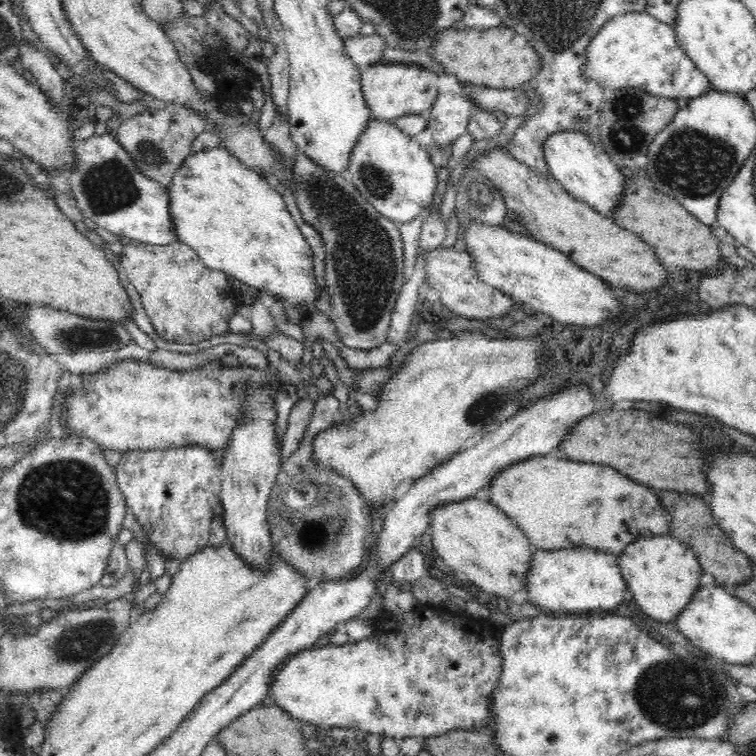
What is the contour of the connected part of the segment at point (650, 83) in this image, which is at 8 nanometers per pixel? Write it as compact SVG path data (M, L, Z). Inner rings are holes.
M644 12L616 14L600 28L588 48L584 76L612 90L638 88L669 99L696 98L708 92L708 77L680 47L674 26Z

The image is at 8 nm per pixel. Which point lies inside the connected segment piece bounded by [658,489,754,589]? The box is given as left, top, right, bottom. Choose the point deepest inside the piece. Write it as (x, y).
(692, 522)

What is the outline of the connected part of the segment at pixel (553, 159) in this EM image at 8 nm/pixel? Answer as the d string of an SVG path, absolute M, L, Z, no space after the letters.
M576 130L560 131L550 134L544 142L544 160L552 176L560 182L574 198L588 203L596 212L612 217L620 198L624 196L624 174L610 160L609 154L593 144L588 135Z

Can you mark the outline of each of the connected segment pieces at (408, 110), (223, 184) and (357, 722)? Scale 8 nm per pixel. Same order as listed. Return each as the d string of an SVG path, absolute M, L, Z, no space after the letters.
M376 62L361 70L361 89L371 110L371 116L390 123L406 115L427 114L439 95L439 73L436 69L398 62L388 65Z
M222 146L206 148L184 158L184 164L176 170L168 187L168 199L168 212L172 215L178 242L190 246L208 269L233 276L241 284L275 296L280 302L306 307L305 314L316 310L322 289L316 284L310 242L306 242L278 188L261 173L244 166Z
M424 610L424 612L403 612L400 614L387 613L377 619L373 633L364 640L355 643L347 642L343 645L328 644L320 648L314 646L310 649L304 648L298 654L292 654L292 658L288 658L286 662L280 662L272 682L270 682L270 690L268 697L270 702L278 705L280 709L284 709L293 720L300 721L303 724L312 723L318 729L332 728L354 728L359 736L369 733L379 734L382 737L389 737L397 741L402 741L408 737L421 737L422 740L432 737L440 737L448 735L451 731L470 730L480 731L486 726L492 725L495 716L492 715L492 692L496 690L498 682L500 682L502 657L500 656L500 634L476 634L476 630L472 628L472 624L462 624L464 616L458 618L454 616L454 612L446 611L444 614L436 612L436 610Z

